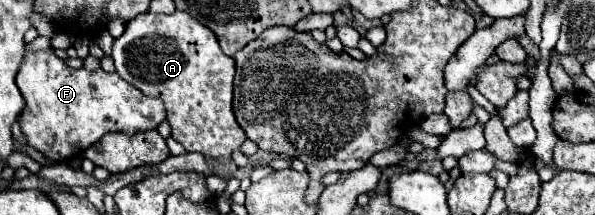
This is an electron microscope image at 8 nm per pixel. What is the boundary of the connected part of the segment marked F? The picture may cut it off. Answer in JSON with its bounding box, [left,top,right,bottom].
[17,48,167,162]

